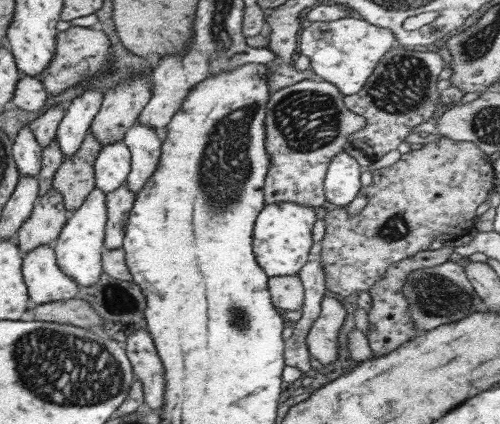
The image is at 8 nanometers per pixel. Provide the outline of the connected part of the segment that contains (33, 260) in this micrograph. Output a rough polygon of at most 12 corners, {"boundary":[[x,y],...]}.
{"boundary":[[51,244],[20,269],[31,305],[67,300],[79,286],[61,272]]}

